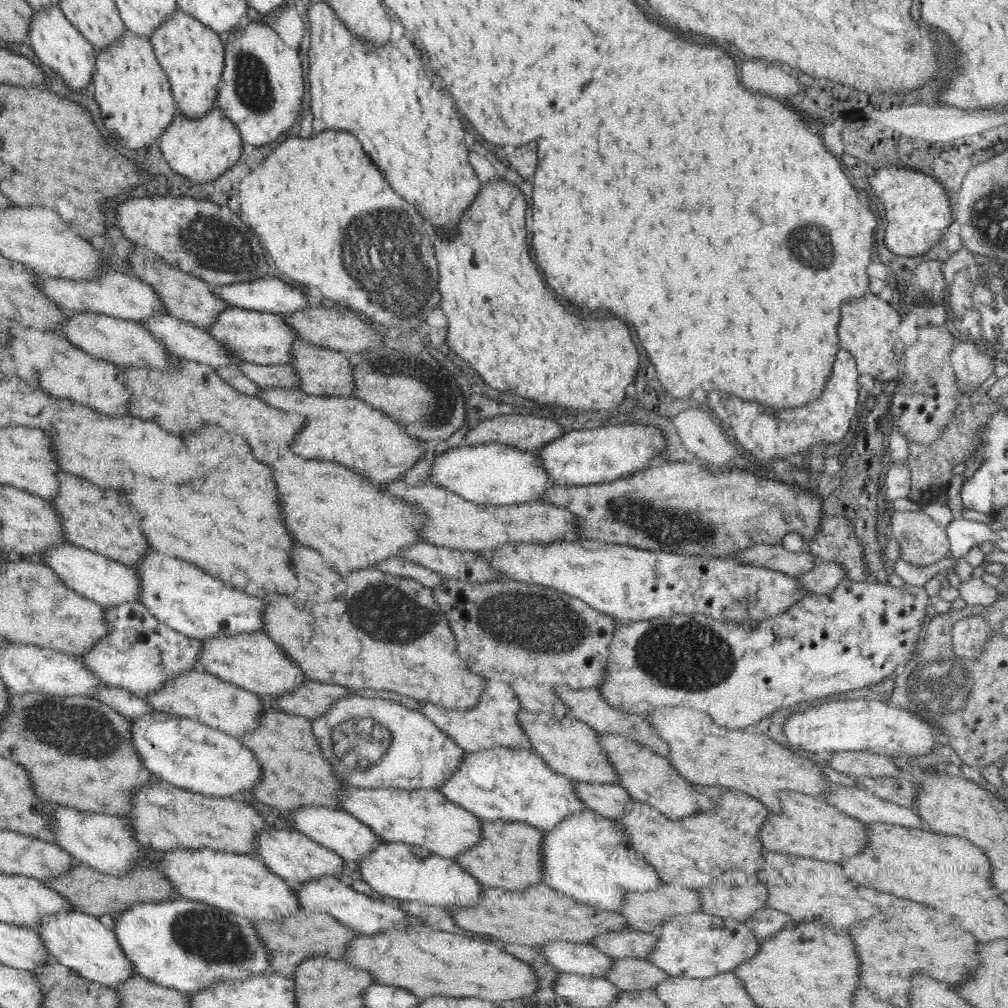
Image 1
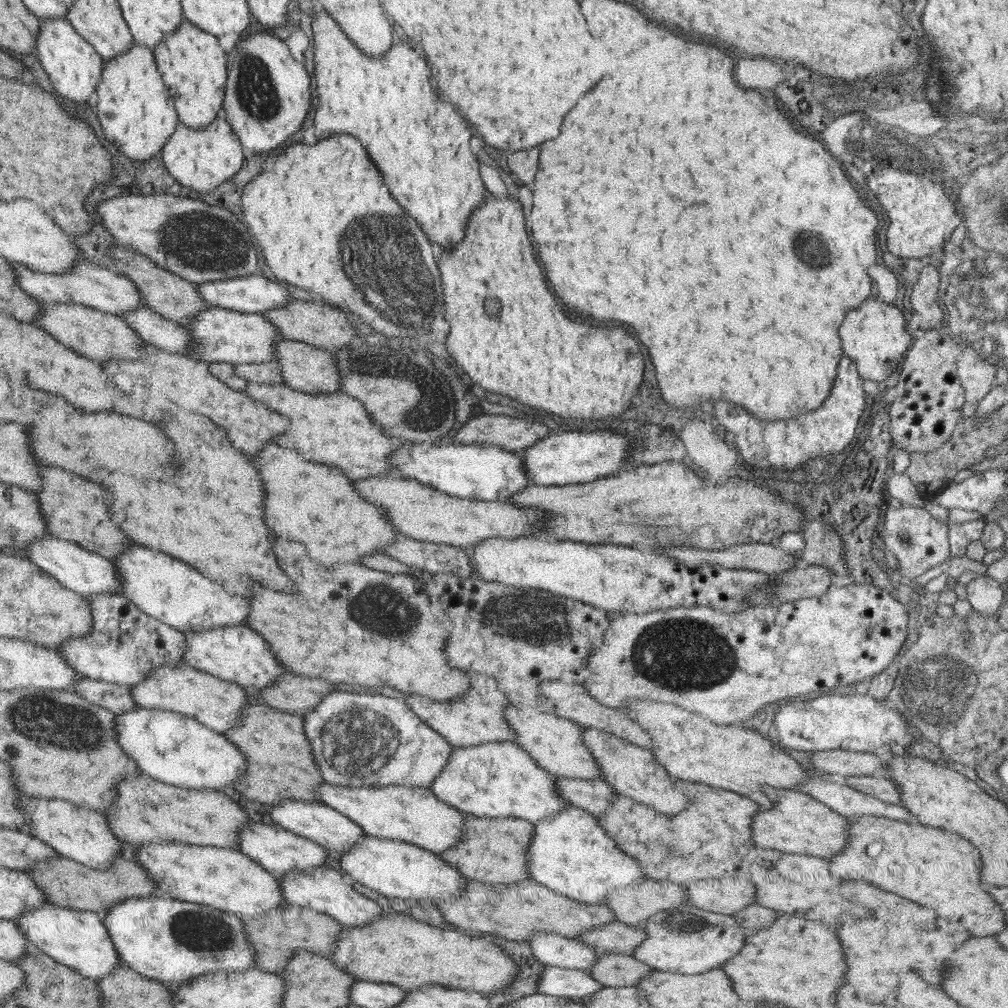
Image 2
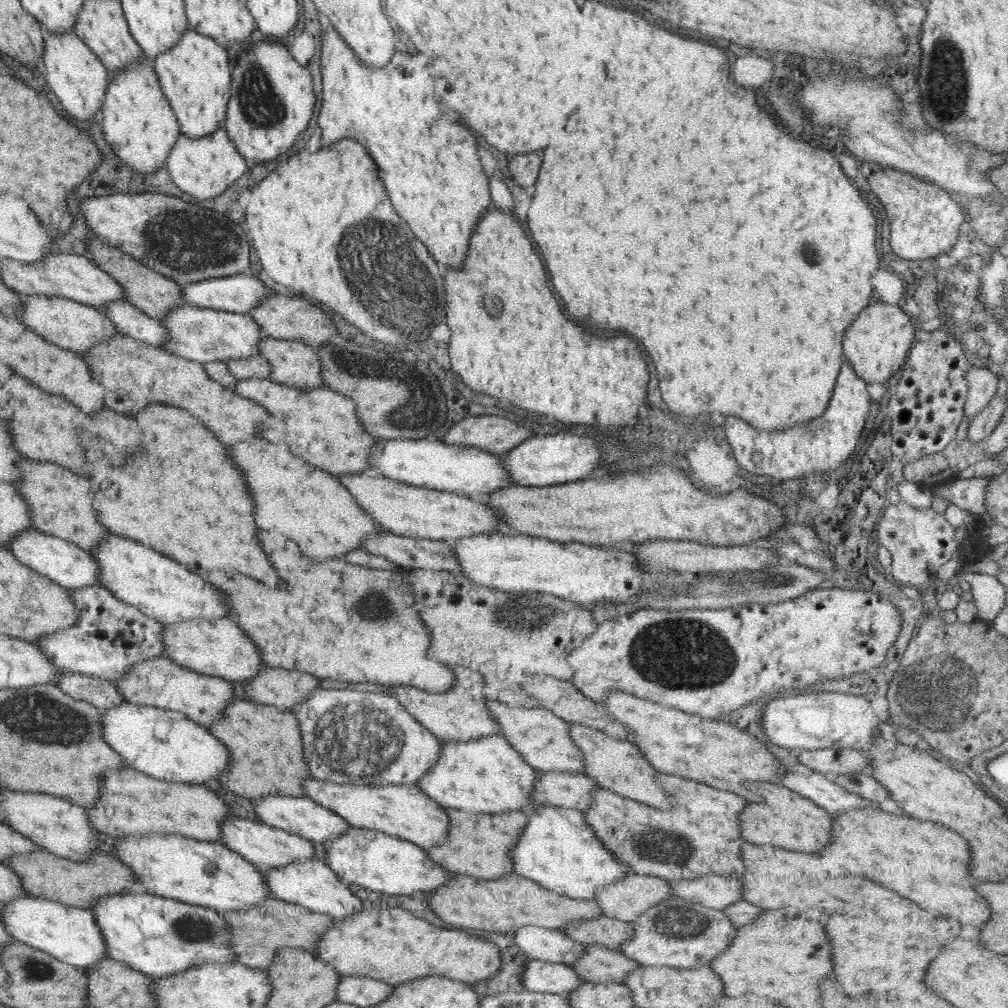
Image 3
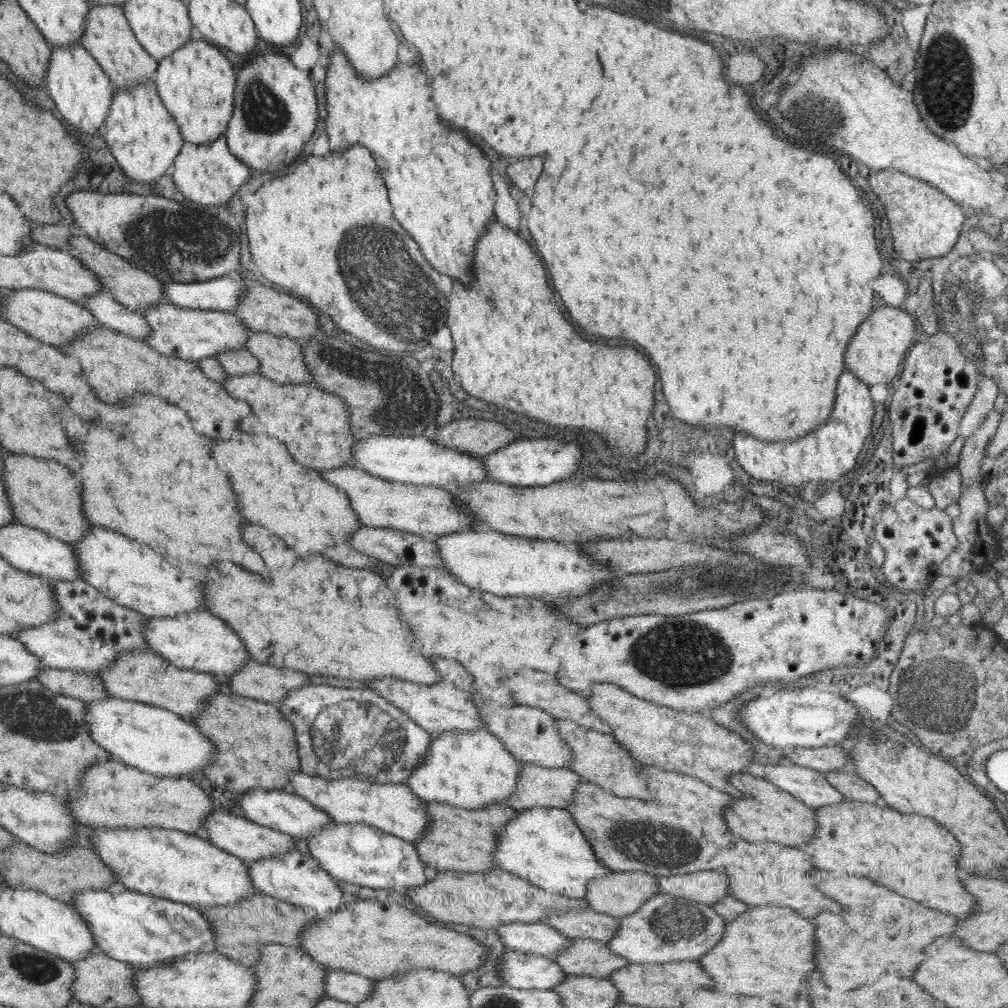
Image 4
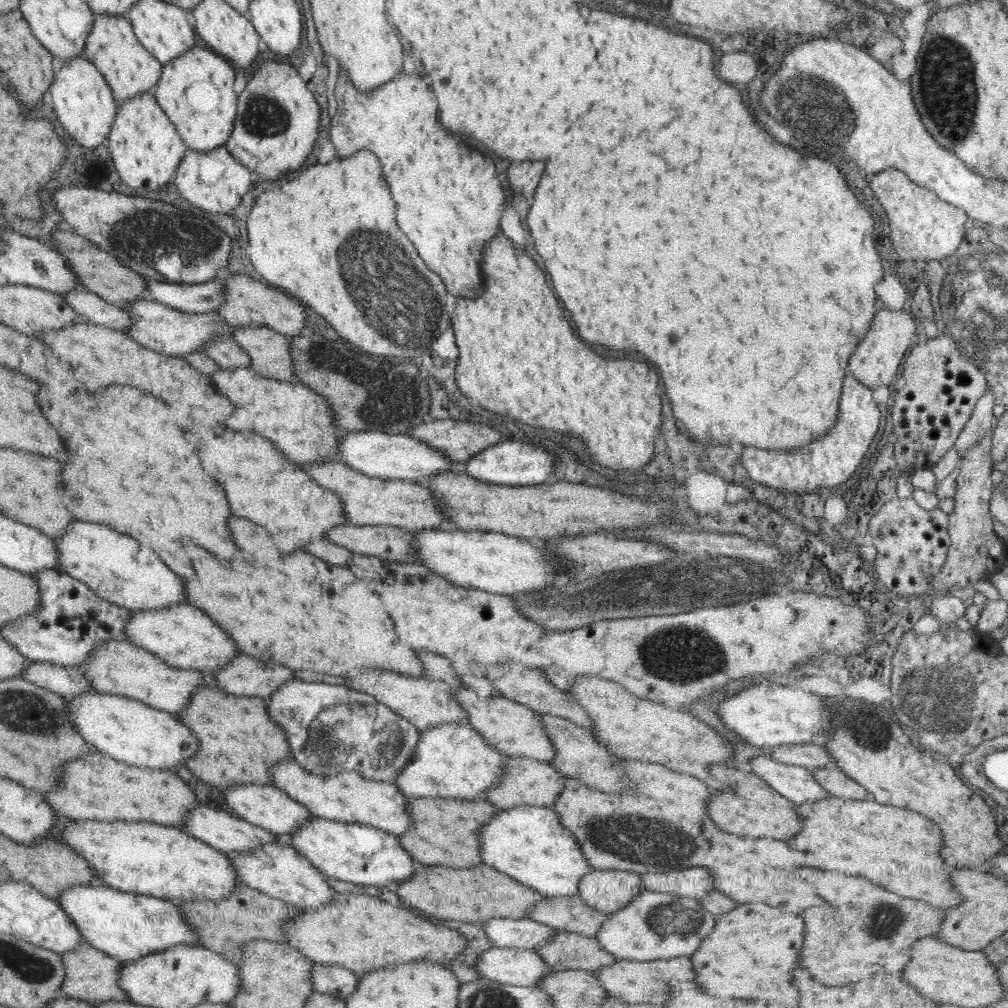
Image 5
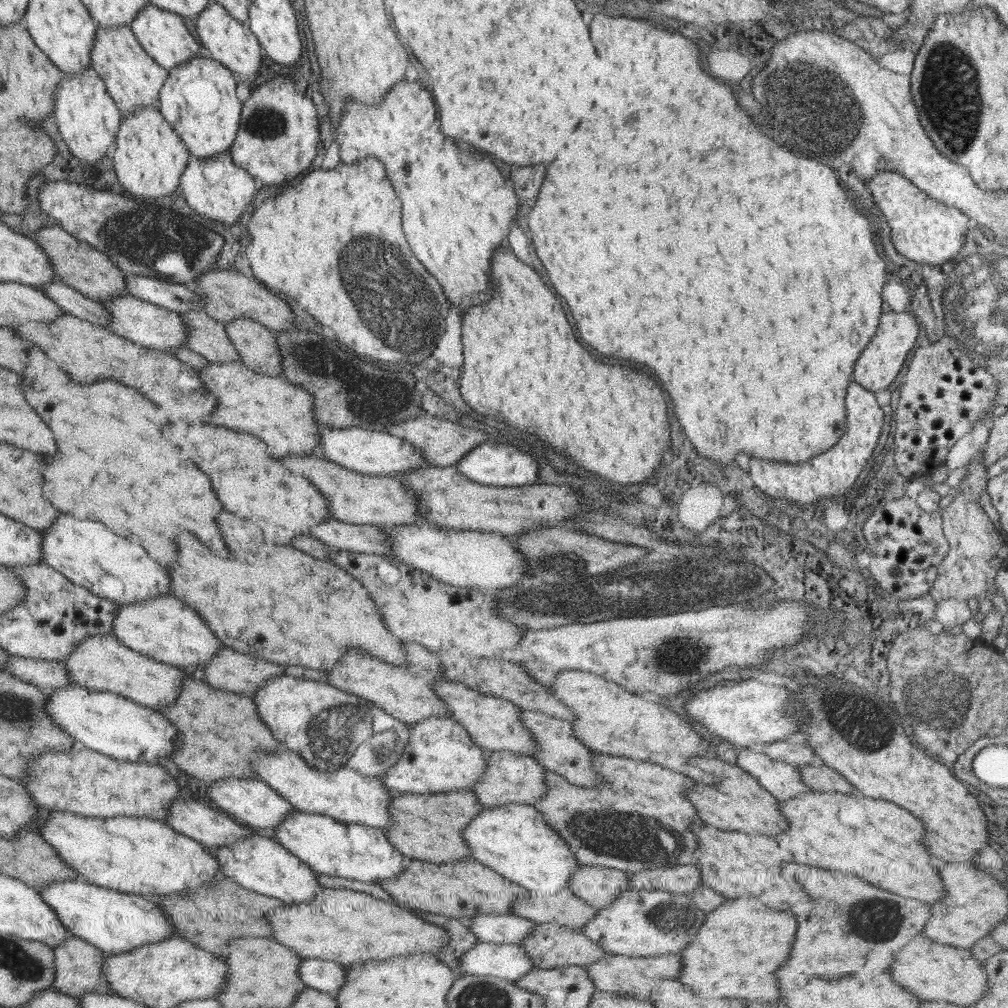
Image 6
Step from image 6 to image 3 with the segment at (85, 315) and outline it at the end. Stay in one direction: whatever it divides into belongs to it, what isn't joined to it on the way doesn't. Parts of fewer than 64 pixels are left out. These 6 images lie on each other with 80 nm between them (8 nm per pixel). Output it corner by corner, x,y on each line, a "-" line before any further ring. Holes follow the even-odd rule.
126,300
107,304
102,308
102,312
114,322
122,335
131,336
133,339
157,347
171,339
169,330
160,319
152,318

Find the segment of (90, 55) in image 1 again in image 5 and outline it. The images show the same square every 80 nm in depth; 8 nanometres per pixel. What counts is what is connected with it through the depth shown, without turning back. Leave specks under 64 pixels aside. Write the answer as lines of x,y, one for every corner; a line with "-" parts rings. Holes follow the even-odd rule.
80,55
73,60
60,62
58,76
49,86
47,98
64,130
80,146
94,150
100,144
107,143
108,134
116,120
118,102
108,80
92,61

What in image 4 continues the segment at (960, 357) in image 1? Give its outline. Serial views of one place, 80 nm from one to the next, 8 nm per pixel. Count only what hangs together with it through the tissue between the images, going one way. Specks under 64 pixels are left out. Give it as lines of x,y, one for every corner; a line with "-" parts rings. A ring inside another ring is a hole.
982,373
977,376
976,386
974,398
960,422
959,436
962,436
964,440
968,440
982,426
986,416
993,410
999,393
998,385

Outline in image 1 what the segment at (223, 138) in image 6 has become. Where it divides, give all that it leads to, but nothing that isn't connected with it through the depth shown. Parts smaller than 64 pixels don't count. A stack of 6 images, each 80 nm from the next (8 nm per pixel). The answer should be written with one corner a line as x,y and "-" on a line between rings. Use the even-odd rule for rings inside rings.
176,10
152,34
151,42
157,58
172,84
173,98
180,114
189,119
205,117
216,105
218,88
224,72
224,46
217,31
195,19
185,11

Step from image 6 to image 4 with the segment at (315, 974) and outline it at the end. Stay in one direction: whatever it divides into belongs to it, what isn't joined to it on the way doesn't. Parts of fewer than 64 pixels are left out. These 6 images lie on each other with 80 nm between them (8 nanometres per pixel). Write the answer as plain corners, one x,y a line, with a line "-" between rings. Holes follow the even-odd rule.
327,969
325,982
326,996
353,1005
367,1000
375,990
374,979
340,969

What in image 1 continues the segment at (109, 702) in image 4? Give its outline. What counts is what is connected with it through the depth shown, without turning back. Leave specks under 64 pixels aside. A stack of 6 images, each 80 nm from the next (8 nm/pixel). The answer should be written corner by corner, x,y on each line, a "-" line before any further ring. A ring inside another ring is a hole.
160,711
129,720
134,748
145,768
160,782
216,798
247,800
249,790
263,778
263,770
254,751
233,735
194,719

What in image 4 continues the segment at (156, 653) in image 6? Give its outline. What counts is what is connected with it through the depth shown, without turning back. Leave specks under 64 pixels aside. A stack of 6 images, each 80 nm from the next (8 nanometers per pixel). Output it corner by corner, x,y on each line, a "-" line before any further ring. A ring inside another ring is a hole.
206,609
164,618
149,617
145,639
150,650
169,659
174,666
226,678
236,674
249,660
245,642
224,620

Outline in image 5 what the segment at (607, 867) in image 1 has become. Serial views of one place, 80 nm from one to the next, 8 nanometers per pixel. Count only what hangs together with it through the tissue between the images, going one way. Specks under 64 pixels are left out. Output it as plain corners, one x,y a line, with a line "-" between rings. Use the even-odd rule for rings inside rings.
515,806
502,809
479,828
482,864
512,876
536,892
556,896
577,896
581,878
593,871
579,842
561,825
559,814
550,807

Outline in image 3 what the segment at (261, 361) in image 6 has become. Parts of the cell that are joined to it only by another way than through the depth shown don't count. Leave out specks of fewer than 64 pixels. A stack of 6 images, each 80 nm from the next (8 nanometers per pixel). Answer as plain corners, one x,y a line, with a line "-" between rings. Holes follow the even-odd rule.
264,336
259,354
269,360
270,378
274,381
298,389
326,386
322,376
321,358
314,346
303,341

